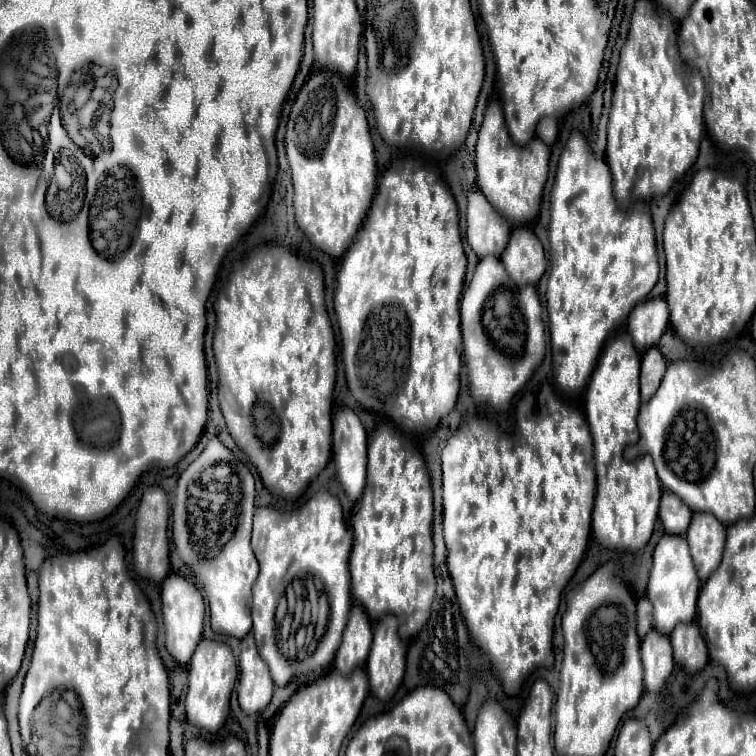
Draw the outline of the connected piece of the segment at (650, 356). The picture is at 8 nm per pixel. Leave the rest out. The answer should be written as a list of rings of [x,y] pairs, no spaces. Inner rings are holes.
[[[657,347],[649,349],[649,353],[645,353],[645,357],[641,359],[640,365],[640,396],[643,403],[647,403],[657,393],[665,369],[667,361],[659,353],[659,349]]]

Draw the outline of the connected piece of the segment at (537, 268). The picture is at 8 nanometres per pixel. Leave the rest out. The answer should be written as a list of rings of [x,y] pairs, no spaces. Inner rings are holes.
[[[529,227],[511,231],[511,239],[501,255],[501,263],[517,287],[535,287],[547,269],[543,245]]]

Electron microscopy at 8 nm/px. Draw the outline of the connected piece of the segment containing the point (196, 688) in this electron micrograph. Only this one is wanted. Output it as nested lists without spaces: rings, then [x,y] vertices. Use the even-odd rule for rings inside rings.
[[[201,639],[189,663],[189,689],[185,697],[185,721],[193,727],[217,735],[229,715],[229,701],[237,681],[237,661],[231,649],[219,641]]]

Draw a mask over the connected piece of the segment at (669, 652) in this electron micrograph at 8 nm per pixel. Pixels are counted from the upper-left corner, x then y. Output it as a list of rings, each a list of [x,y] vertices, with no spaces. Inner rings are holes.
[[[653,629],[647,633],[645,641],[641,643],[641,663],[643,663],[643,685],[647,693],[659,693],[667,679],[673,673],[673,649],[669,643],[669,637],[661,637],[661,633],[653,633]]]

